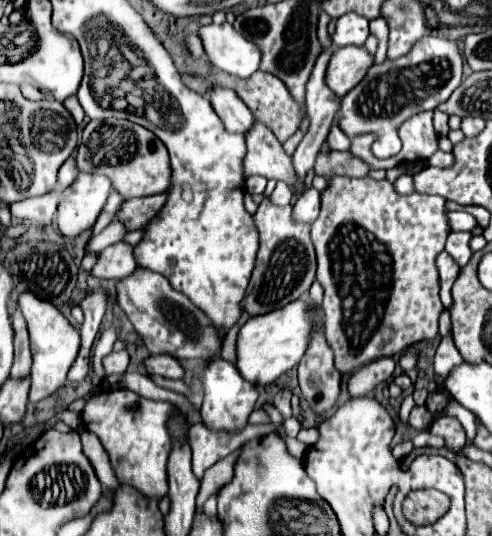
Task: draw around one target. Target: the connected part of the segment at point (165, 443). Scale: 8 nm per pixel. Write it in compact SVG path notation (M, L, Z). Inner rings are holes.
M102 390L94 398L88 398L80 416L84 426L100 436L104 444L112 470L120 484L134 486L146 496L162 498L168 492L166 478L166 460L170 450L170 438L166 426L166 418L170 412L168 402L154 402L140 398L130 390Z

